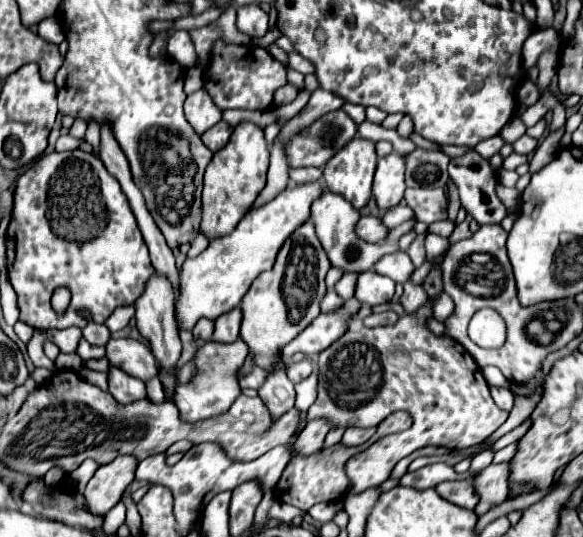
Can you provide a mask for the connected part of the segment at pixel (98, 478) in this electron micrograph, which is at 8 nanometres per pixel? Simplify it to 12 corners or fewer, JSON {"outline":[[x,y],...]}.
{"outline":[[135,457],[101,465],[85,487],[85,505],[105,517],[135,477]]}

